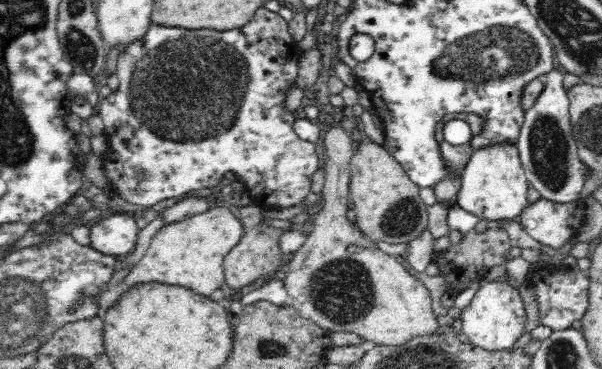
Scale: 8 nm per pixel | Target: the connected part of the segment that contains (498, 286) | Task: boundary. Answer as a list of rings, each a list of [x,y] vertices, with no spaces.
[[[507,280],[482,281],[470,304],[460,312],[462,329],[472,344],[486,351],[502,351],[518,341],[524,333],[526,310],[518,287]]]

